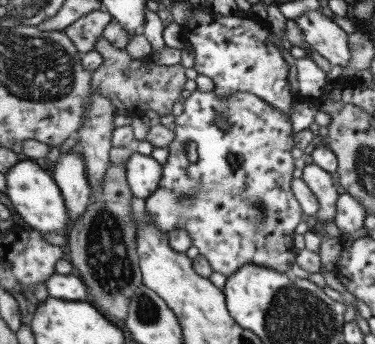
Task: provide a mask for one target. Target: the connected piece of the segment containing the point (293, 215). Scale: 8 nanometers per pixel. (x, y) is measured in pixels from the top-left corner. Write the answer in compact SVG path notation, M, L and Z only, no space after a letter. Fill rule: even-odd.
M198 90L192 92L190 96L184 99L183 110L175 114L172 129L174 138L169 142L168 156L164 164L161 165L161 175L158 181L158 186L141 202L144 209L147 210L147 215L153 220L157 229L163 233L170 232L176 229L184 229L191 238L191 245L198 249L198 252L206 258L210 268L214 272L219 272L225 277L230 276L234 271L237 271L242 265L257 264L265 266L266 268L273 268L281 273L289 272L288 264L295 260L296 251L292 245L292 237L294 234L294 227L300 222L301 206L294 198L291 189L291 179L293 170L293 158L290 157L290 149L293 147L292 130L290 127L290 120L288 114L283 114L276 110L273 106L258 99L258 97L251 93L236 92L226 97L218 97L214 90L211 92L199 92ZM216 117L222 117L229 122L227 130L220 130L213 120ZM192 142L196 146L197 160L190 162L183 151L183 146Z

